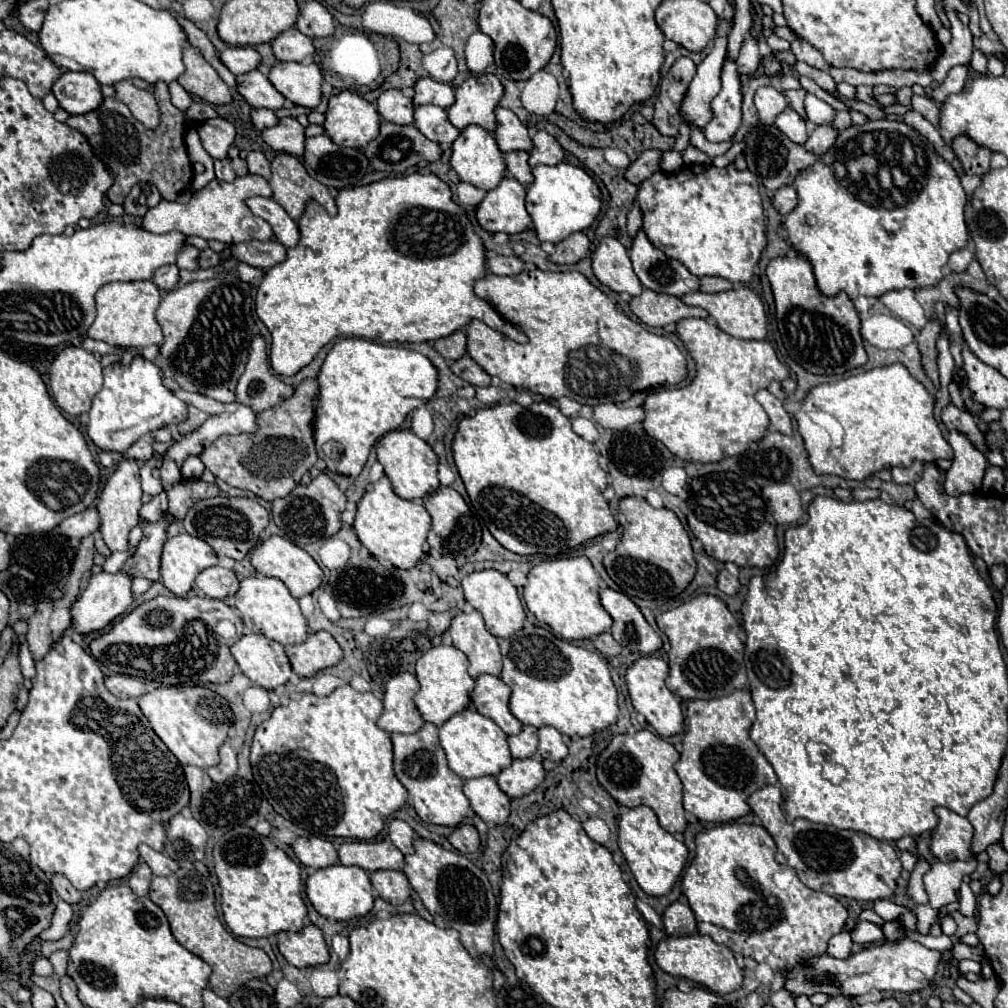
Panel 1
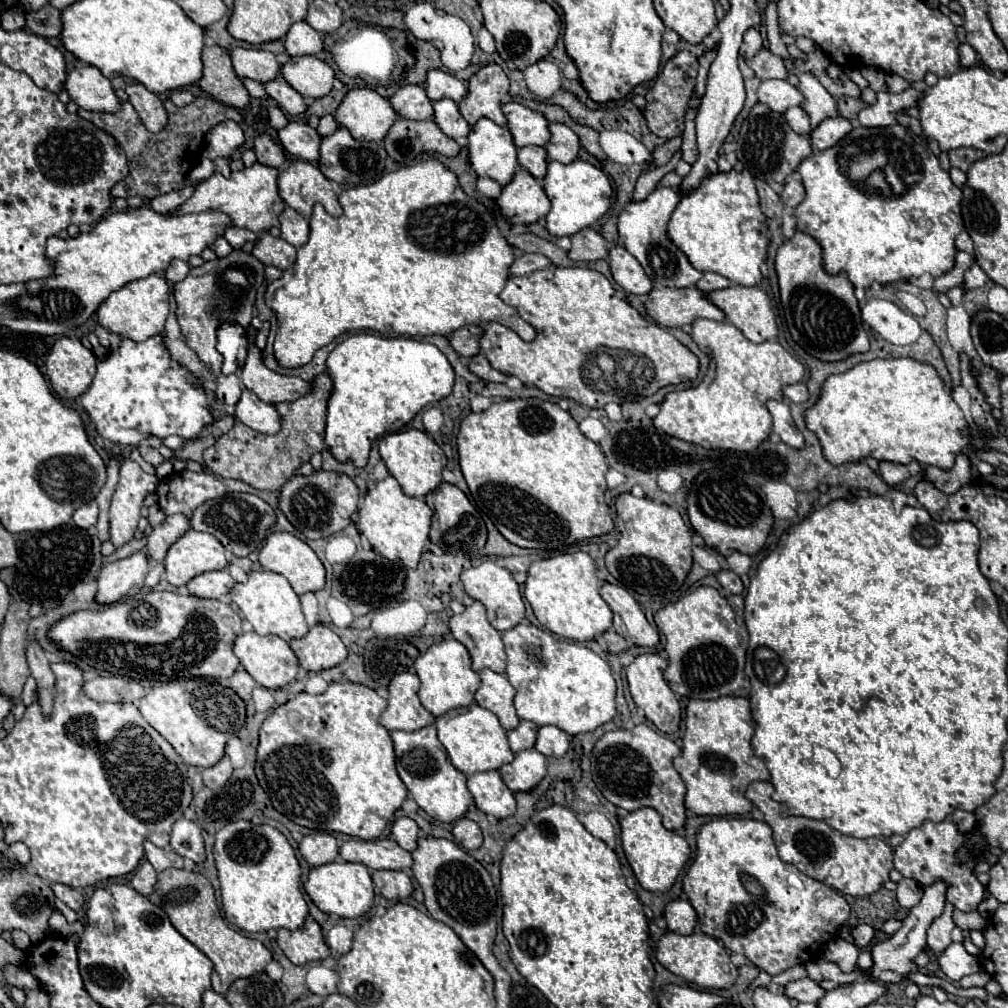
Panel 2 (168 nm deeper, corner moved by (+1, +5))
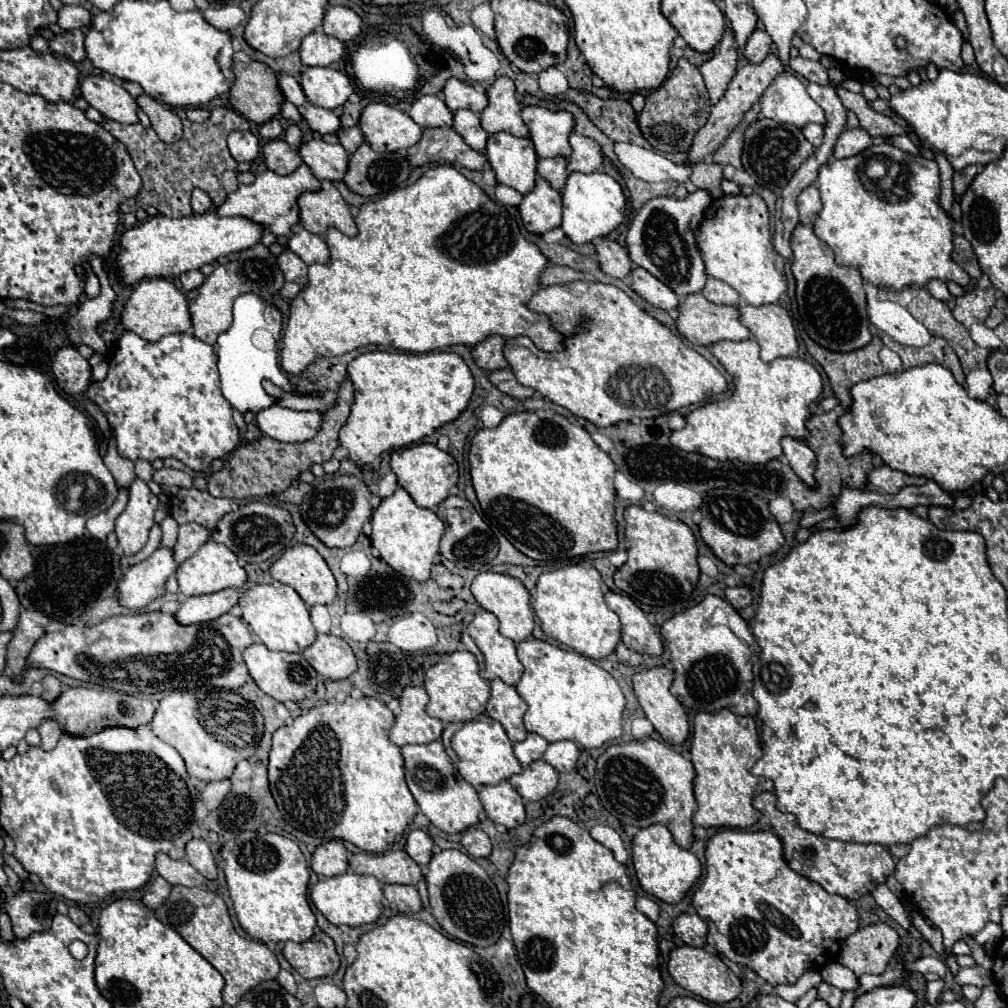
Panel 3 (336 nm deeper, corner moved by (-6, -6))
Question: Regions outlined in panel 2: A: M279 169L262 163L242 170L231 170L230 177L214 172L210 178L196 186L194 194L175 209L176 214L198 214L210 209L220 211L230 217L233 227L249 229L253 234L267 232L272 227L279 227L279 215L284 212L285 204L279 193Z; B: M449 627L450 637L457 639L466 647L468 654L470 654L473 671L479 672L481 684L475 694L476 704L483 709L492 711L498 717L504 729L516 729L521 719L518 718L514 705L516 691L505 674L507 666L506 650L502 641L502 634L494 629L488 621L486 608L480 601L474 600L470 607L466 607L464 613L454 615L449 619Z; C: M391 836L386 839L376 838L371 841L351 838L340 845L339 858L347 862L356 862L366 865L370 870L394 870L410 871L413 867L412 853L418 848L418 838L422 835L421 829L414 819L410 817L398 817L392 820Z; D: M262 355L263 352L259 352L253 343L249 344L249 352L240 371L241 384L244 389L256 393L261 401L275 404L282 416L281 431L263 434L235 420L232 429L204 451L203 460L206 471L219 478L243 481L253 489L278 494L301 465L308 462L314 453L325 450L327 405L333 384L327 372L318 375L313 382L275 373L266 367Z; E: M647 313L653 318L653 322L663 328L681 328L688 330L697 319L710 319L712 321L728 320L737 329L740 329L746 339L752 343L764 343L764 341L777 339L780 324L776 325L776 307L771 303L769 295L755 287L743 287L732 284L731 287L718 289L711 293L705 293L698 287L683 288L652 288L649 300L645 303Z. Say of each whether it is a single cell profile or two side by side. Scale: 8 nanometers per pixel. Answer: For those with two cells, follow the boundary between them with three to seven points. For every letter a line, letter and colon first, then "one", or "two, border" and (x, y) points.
A: one
B: two, border (478, 671), (481, 668), (490, 668), (496, 672), (504, 673)
C: two, border (390, 836), (401, 846), (411, 854)
D: two, border (311, 382), (312, 387), (305, 394), (294, 400), (281, 401), (275, 404)
E: two, border (707, 294), (725, 314), (726, 319)

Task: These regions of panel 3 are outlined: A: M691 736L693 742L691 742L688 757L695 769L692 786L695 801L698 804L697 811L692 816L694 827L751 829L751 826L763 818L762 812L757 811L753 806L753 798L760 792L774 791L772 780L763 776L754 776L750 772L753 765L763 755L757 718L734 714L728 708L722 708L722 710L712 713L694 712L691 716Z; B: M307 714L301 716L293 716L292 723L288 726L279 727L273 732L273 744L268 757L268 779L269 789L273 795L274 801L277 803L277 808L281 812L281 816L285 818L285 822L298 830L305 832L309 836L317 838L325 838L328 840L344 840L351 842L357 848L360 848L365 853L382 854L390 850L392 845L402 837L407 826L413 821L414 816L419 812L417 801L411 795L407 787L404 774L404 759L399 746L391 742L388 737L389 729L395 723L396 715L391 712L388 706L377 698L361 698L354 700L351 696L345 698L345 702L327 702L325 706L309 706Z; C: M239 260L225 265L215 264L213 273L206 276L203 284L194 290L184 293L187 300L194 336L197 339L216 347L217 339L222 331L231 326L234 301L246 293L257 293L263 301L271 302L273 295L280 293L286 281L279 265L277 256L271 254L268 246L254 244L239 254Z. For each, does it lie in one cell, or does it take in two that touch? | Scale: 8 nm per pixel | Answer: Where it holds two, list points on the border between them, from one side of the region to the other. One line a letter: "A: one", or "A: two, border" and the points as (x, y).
A: one
B: one
C: one

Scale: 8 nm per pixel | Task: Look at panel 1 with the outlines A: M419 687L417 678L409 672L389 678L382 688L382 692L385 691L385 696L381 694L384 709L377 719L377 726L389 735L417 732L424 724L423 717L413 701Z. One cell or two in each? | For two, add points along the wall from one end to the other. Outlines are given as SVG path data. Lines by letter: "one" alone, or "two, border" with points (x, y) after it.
A: one

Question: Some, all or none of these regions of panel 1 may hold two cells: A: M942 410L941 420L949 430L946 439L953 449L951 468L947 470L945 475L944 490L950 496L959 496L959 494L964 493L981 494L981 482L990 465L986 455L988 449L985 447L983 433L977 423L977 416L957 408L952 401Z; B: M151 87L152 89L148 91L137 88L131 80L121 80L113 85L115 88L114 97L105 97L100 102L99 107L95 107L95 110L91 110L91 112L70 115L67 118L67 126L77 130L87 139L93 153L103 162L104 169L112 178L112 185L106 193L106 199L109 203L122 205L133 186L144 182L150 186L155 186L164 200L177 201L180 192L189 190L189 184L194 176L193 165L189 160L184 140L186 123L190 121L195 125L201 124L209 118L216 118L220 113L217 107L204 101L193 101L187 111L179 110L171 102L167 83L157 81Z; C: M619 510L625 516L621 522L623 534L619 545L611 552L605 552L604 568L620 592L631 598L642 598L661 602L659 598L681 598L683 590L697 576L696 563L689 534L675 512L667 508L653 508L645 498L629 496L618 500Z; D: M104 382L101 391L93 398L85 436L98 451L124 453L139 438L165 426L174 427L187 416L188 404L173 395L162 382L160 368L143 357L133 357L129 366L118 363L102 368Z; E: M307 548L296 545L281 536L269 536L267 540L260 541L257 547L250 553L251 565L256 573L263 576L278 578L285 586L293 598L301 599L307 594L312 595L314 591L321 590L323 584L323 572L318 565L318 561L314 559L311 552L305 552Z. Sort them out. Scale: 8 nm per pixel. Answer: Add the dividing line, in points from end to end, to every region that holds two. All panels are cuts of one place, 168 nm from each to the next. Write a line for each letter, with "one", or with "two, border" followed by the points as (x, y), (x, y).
A: two, border (949, 431), (951, 429), (962, 431), (985, 453)
B: two, border (151, 90), (159, 111), (159, 122), (153, 128), (147, 127), (119, 99), (113, 97)
C: one
D: one
E: one

